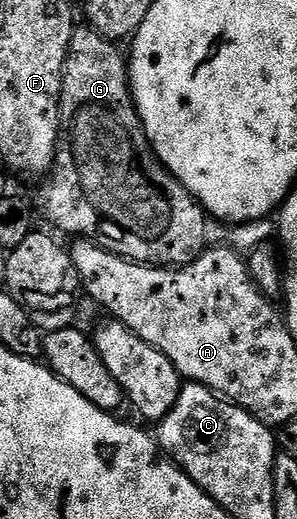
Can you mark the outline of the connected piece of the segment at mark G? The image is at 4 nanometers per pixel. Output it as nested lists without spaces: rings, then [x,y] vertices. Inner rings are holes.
[[[82,25],[77,28],[74,32],[74,36],[72,37],[72,41],[70,42],[70,52],[68,53],[68,57],[66,58],[66,68],[64,69],[64,77],[62,78],[62,109],[63,112],[70,113],[70,111],[78,111],[74,115],[74,124],[69,124],[68,134],[65,136],[64,142],[59,146],[58,149],[58,158],[54,160],[54,170],[50,172],[48,178],[45,180],[46,183],[46,191],[42,191],[38,195],[37,202],[40,204],[42,202],[42,207],[46,210],[46,215],[51,219],[52,222],[55,223],[56,226],[59,227],[62,231],[67,231],[70,234],[70,237],[81,237],[83,239],[92,239],[98,246],[103,247],[104,249],[108,249],[112,253],[116,253],[117,255],[122,255],[126,259],[132,259],[135,263],[140,263],[143,265],[153,265],[156,267],[187,267],[189,263],[192,261],[196,261],[202,255],[203,251],[207,250],[208,244],[206,241],[206,225],[208,222],[208,216],[205,211],[202,210],[201,205],[196,202],[196,200],[192,197],[192,193],[188,193],[188,189],[184,189],[184,185],[180,185],[180,181],[176,181],[176,177],[172,177],[172,173],[168,168],[163,165],[159,159],[154,156],[154,151],[150,147],[150,142],[148,141],[148,137],[144,133],[144,125],[140,121],[140,117],[138,116],[138,110],[134,108],[134,95],[130,92],[130,69],[128,66],[127,56],[124,54],[123,48],[122,51],[117,42],[113,39],[106,39],[99,31],[95,31],[93,27],[89,25]]]

